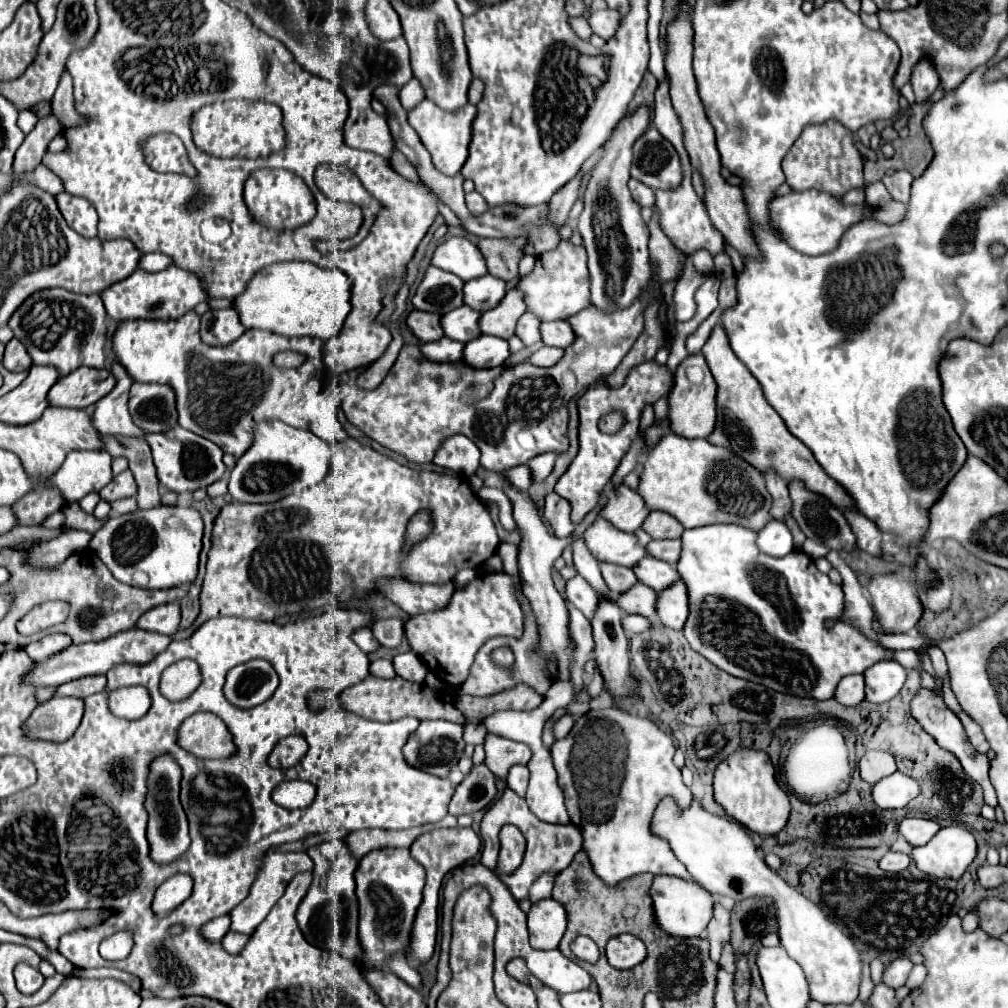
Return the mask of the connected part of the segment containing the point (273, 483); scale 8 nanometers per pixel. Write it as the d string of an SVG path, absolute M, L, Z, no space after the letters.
M263 420L253 428L251 448L237 458L229 472L229 494L235 502L265 504L267 494L273 492L275 500L281 500L297 490L319 484L331 470L329 444L309 430L293 428L281 420Z

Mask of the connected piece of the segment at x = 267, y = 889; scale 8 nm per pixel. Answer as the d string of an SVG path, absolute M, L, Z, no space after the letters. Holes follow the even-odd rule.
M269 852L263 858L263 868L257 874L257 880L251 886L249 896L245 898L245 902L241 902L237 908L231 910L231 930L239 932L239 934L253 934L253 930L263 922L263 918L269 914L269 910L273 908L273 904L283 896L285 886L289 884L289 880L297 874L297 872L305 872L311 870L313 862L305 852ZM287 864L293 864L293 868L287 868Z

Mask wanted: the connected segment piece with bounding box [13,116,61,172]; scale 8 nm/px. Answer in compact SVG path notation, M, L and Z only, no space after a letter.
M55 116L39 120L37 126L25 136L25 142L19 146L13 162L13 172L29 172L41 164L43 154L47 152L49 142L61 134L61 126Z

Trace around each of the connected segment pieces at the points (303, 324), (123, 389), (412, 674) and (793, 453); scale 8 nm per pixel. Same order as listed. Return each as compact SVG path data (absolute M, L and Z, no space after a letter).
M277 262L253 276L245 292L235 298L235 308L245 328L329 340L341 332L351 312L351 282L339 268L321 268L311 262Z
M117 362L113 364L111 372L113 372L113 376L117 376L117 388L113 388L113 392L109 392L109 396L105 396L105 400L95 404L93 424L105 436L129 436L129 438L143 440L145 432L133 424L133 420L129 416L129 408L127 408L129 388L131 388L133 380L125 372L125 368Z
M415 652L397 654L393 658L393 664L395 664L395 672L405 680L413 680L413 682L421 684L427 676L427 666L423 664L423 660Z
M717 324L713 328L701 354L705 356L705 360L711 368L711 374L719 386L719 390L717 390L717 410L719 410L717 428L715 428L713 436L709 436L707 440L713 444L731 446L733 452L737 452L737 456L741 456L743 460L749 460L763 474L769 468L775 468L787 482L793 478L803 480L807 484L807 488L813 488L813 492L821 492L825 496L829 496L829 500L839 510L853 508L853 500L849 498L849 494L829 474L825 474L825 470L813 458L811 450L805 444L801 444L801 440L795 438L787 430L781 416L773 410L773 406L769 406L757 378L747 370L747 366L731 350L727 332L721 324Z

